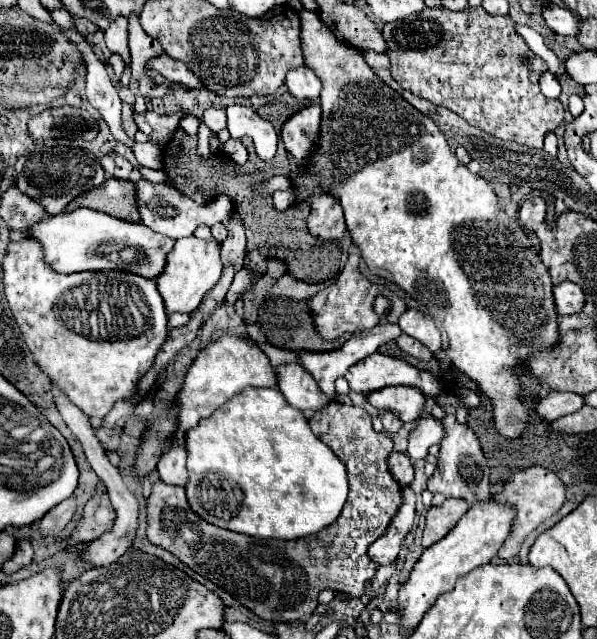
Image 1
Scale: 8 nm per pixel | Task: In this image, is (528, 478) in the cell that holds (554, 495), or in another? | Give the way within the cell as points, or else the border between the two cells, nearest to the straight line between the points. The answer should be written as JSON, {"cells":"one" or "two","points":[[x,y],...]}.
{"cells":"one","points":[[541,488]]}

